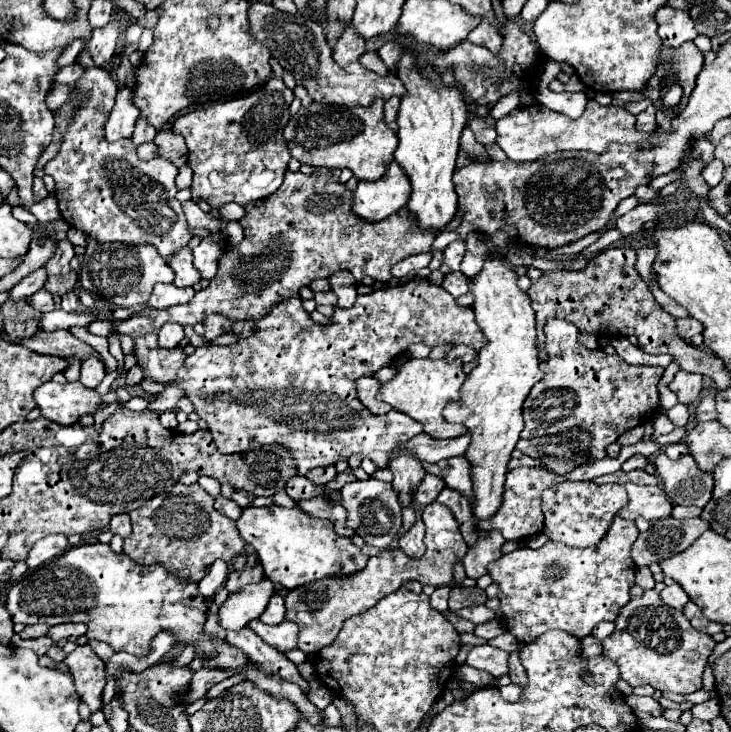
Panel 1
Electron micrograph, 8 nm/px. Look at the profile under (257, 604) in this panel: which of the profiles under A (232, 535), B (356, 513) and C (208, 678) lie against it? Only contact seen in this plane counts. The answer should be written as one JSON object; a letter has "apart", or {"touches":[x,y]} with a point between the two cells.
{"A":"apart","B":"apart","C":"apart"}

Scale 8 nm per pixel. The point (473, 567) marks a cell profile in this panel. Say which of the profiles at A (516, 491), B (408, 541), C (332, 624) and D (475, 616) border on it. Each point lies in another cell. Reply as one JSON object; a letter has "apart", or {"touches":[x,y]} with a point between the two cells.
{"A":{"touches":[499,532]},"B":"apart","C":{"touches":[464,554]},"D":"apart"}

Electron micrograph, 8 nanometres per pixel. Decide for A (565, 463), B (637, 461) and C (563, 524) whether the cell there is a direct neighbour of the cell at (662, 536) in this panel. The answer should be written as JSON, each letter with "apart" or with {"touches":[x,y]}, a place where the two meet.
{"A":"apart","B":"apart","C":"apart"}

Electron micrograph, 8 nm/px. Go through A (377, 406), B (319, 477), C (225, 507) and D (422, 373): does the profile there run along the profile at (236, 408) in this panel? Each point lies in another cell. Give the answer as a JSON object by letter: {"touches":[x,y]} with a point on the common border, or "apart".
{"A":{"touches":[361,401]},"B":{"touches":[319,466]},"C":"apart","D":{"touches":[410,416]}}

